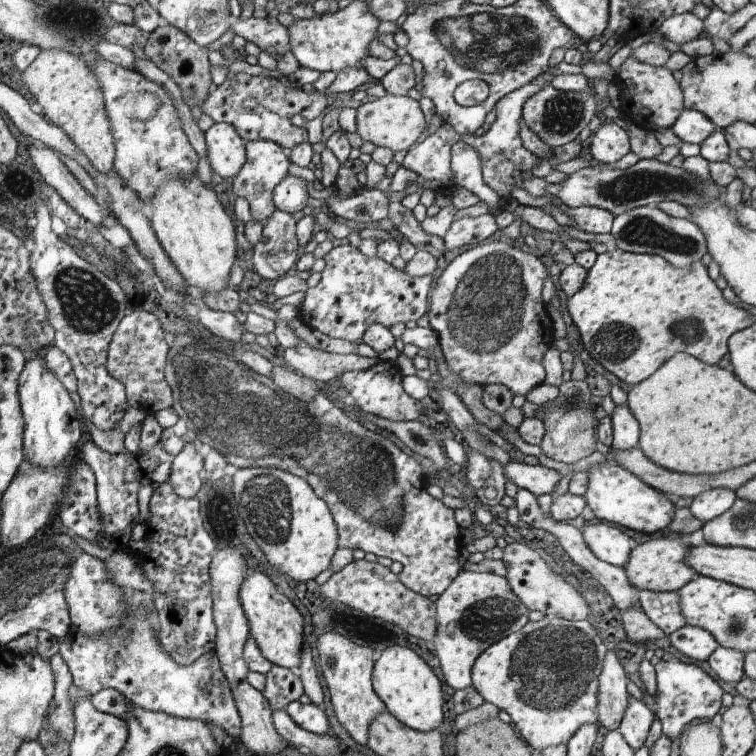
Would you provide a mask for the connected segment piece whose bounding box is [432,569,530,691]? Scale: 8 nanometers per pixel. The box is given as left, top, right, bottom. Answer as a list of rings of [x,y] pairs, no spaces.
[[[462,570],[462,573],[454,578],[449,589],[439,595],[436,606],[437,634],[434,634],[432,642],[436,647],[436,655],[440,660],[440,667],[446,683],[456,691],[466,690],[473,686],[473,667],[476,665],[477,659],[490,646],[509,637],[510,634],[518,632],[530,622],[528,608],[510,590],[506,578],[490,572]]]

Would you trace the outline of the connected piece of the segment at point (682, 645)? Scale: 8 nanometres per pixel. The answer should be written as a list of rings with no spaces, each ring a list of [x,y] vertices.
[[[685,625],[668,637],[674,648],[696,662],[708,661],[719,648],[714,636],[698,626]]]

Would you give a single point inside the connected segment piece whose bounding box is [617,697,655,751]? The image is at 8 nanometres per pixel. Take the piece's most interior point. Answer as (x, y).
(637, 720)

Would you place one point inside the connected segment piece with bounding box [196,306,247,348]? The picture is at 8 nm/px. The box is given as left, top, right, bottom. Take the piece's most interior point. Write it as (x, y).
(227, 326)

